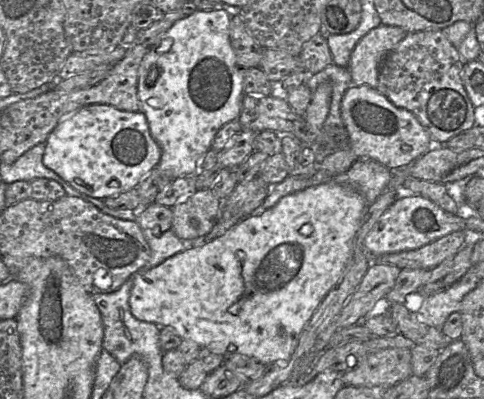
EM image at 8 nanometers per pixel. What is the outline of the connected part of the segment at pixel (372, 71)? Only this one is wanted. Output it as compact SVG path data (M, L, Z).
M381 24L364 35L350 56L352 85L376 89L382 62L407 33L400 27Z

